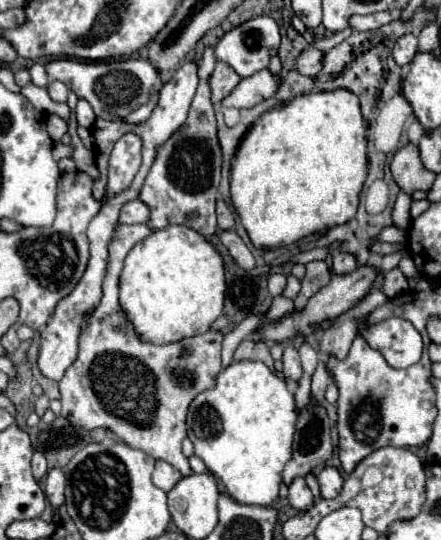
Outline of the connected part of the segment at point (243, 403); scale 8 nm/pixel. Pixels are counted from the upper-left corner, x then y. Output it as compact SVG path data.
M236 361L222 369L216 385L198 393L188 407L188 439L194 443L194 455L200 457L208 471L222 479L228 495L246 505L272 505L278 497L284 463L292 457L292 439L296 427L296 403L282 377L272 373L262 361Z

